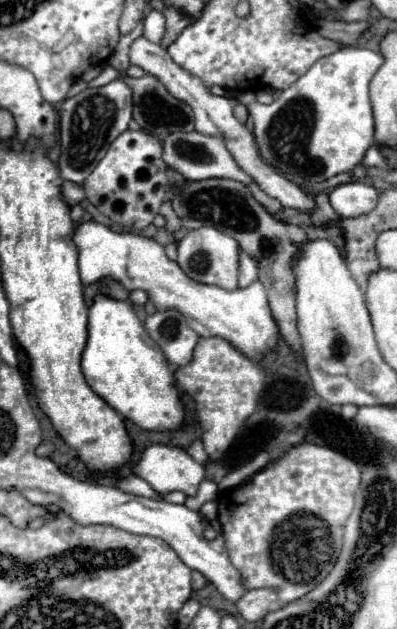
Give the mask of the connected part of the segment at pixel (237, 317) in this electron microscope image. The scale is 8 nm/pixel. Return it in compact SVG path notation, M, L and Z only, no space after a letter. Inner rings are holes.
M94 220L76 226L74 244L80 254L80 278L84 284L92 284L104 276L110 276L122 282L128 292L138 288L146 290L156 310L178 310L198 336L220 336L246 356L264 354L278 342L278 324L272 318L260 280L248 288L238 288L232 292L218 286L200 284L188 278L176 262L168 260L164 246L152 238L128 232L116 234Z

